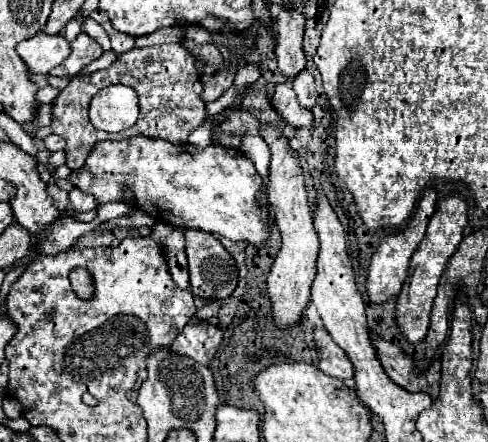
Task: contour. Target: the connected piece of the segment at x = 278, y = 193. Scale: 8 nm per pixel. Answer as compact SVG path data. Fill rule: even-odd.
M261 123L259 135L269 145L269 151L271 151L267 201L273 209L275 223L283 237L283 245L267 275L267 287L269 287L269 299L273 303L273 319L279 327L287 327L301 319L303 309L309 303L309 289L317 271L315 263L319 253L319 239L313 227L313 211L309 207L303 169L299 165L299 157L289 147L289 137L277 125L271 125L271 123Z

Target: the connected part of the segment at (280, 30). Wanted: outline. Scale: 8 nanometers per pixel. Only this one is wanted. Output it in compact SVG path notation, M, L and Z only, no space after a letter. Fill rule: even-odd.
M281 9L277 15L277 63L279 71L293 79L305 67L305 53L303 53L303 31L305 31L305 15L299 9ZM289 15L289 23L287 23Z

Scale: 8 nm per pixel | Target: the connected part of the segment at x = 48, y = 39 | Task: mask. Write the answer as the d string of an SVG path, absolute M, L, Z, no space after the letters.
M39 31L35 37L17 45L17 53L27 61L33 75L47 75L53 67L61 65L69 53L71 45L63 35L47 35Z

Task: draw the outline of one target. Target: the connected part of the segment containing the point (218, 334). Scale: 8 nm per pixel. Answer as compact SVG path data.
M191 321L175 337L171 349L179 355L189 355L197 363L209 365L223 341L223 331L207 321Z

